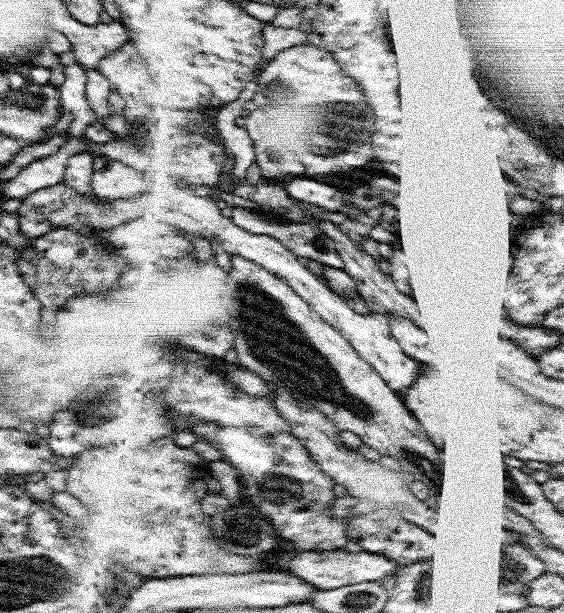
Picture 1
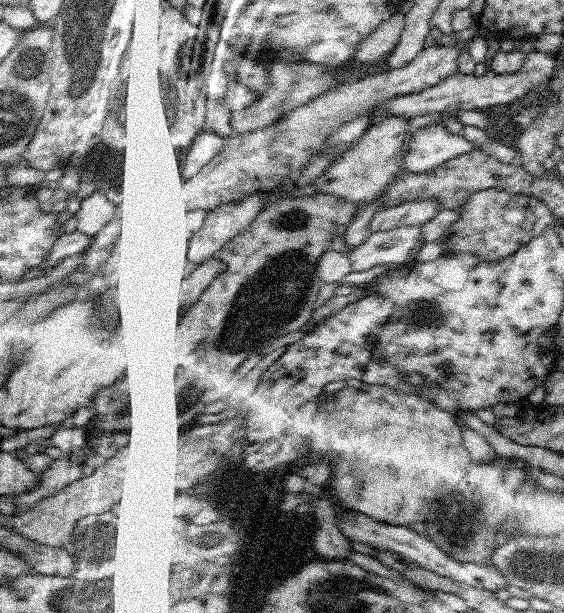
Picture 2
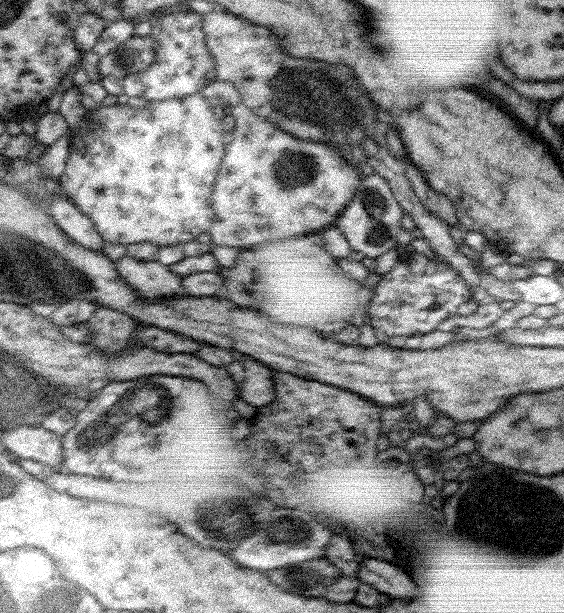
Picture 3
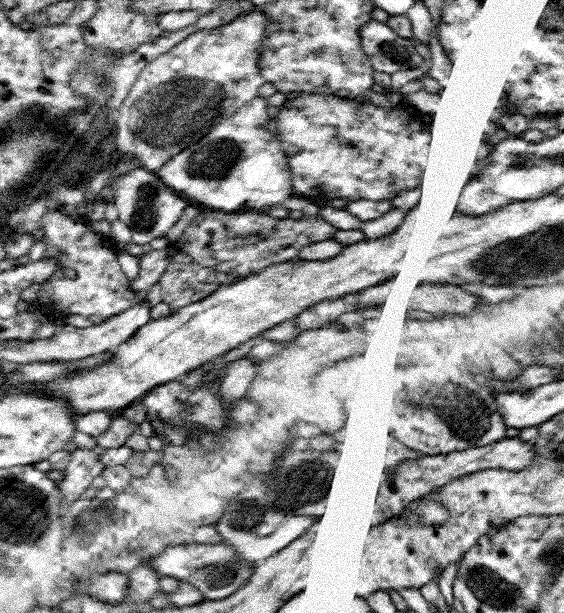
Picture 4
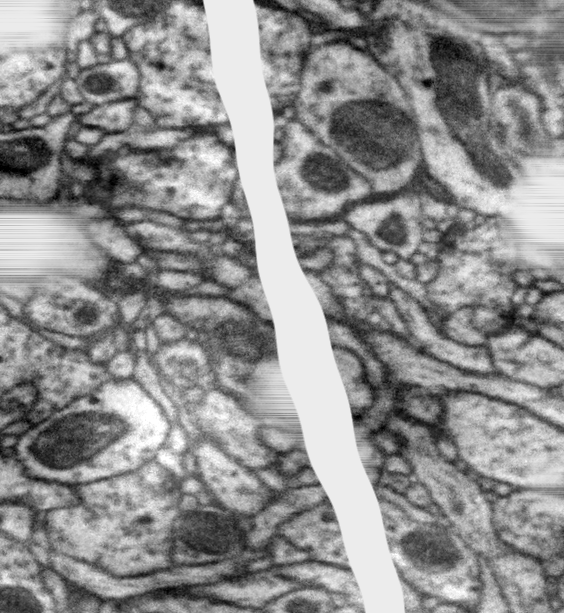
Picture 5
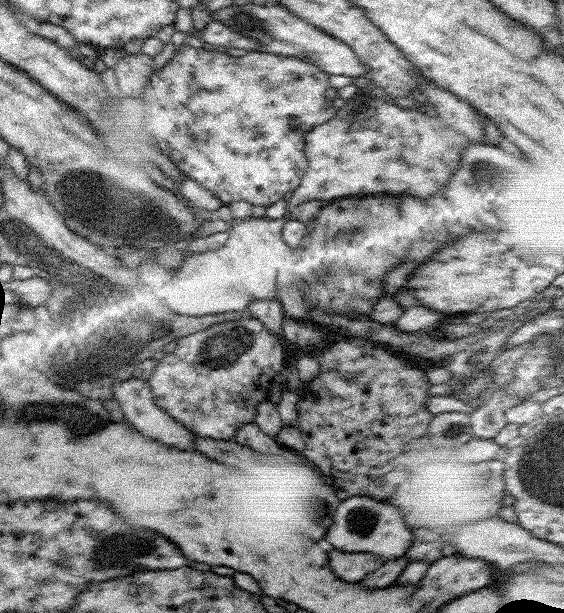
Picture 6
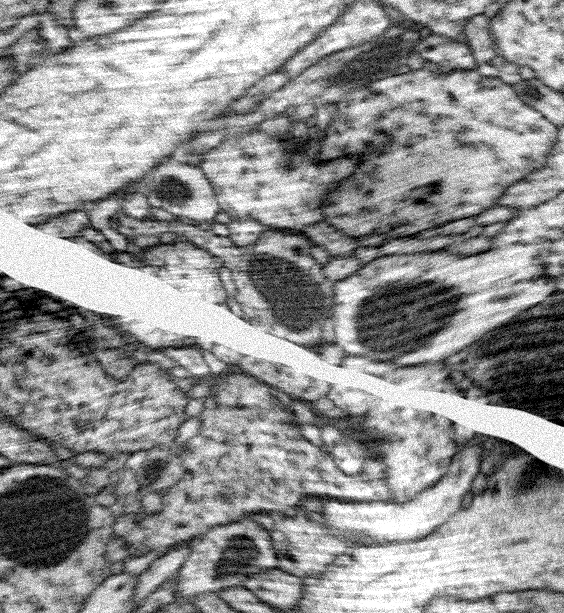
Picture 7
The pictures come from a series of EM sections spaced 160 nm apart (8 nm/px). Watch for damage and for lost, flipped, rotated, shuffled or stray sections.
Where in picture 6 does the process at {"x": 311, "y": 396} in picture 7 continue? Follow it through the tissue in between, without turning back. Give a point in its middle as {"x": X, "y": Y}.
{"x": 271, "y": 314}

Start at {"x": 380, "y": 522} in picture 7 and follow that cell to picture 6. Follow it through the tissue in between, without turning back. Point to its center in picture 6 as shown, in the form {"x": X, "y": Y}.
{"x": 135, "y": 396}

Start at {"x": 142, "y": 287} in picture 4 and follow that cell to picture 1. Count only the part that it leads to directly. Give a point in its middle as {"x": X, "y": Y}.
{"x": 518, "y": 368}

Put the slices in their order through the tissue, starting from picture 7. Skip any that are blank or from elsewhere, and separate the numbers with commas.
7, 6, 3, 4, 5, 1, 2

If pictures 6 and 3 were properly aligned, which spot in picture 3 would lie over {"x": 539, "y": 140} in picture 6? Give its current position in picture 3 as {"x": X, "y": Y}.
{"x": 430, "y": 169}

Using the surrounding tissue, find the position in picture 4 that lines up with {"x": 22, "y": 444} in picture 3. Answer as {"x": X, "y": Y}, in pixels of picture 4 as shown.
{"x": 532, "y": 412}

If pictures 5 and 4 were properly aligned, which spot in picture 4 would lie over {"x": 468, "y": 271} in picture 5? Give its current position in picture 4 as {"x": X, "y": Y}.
{"x": 71, "y": 256}

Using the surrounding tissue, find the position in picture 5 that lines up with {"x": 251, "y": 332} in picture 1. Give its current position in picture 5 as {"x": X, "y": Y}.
{"x": 217, "y": 362}

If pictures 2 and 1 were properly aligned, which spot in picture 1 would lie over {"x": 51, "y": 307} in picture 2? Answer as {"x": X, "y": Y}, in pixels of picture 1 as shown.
{"x": 422, "y": 341}

